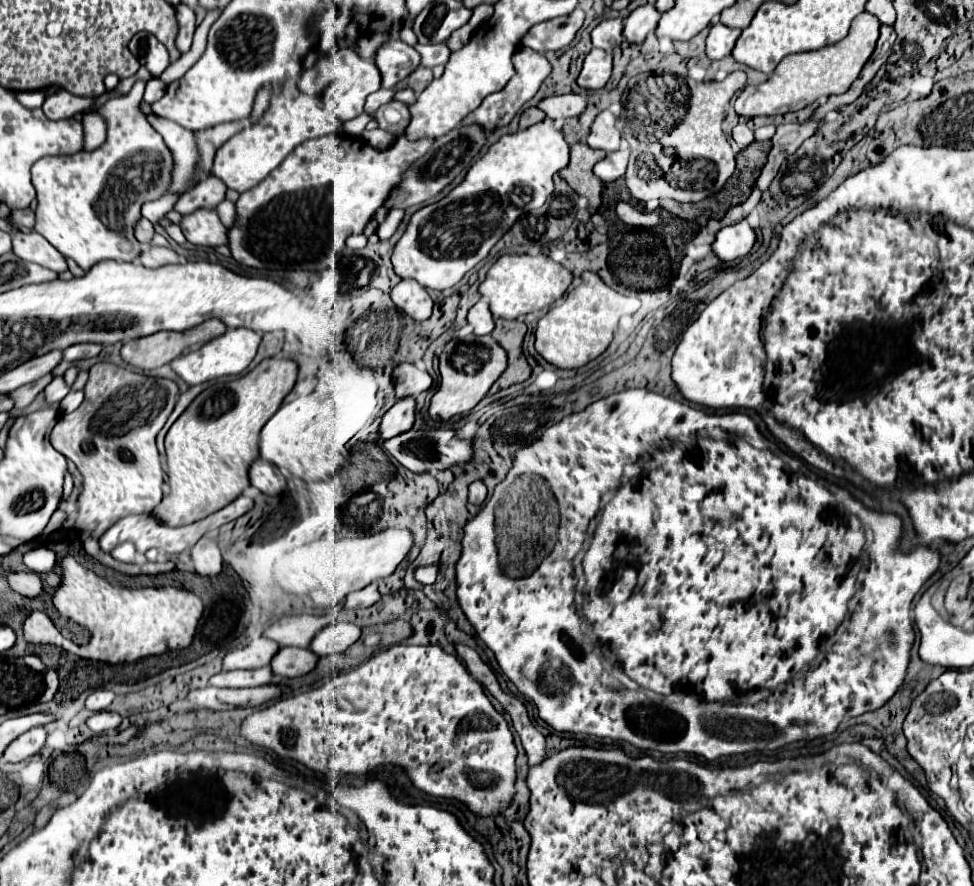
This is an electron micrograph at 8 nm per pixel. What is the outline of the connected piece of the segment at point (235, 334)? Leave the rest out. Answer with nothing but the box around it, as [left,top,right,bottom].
[170,327,260,385]

